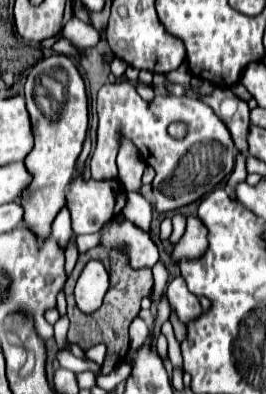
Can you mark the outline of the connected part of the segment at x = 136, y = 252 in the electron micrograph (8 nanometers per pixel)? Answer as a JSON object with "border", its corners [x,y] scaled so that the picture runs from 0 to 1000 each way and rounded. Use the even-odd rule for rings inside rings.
{"border":[[[417,561],[410,576],[395,581],[380,622],[410,622],[410,627],[447,622],[477,632],[500,683],[538,683],[538,678],[568,683],[598,662],[598,637],[575,607],[530,576],[485,561],[462,566]]]}

